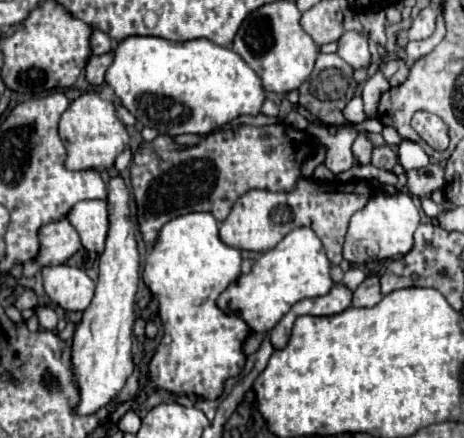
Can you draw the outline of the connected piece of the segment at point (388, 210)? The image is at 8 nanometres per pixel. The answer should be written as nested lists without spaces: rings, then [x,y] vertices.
[[[406,192],[374,194],[370,202],[350,218],[350,226],[344,240],[344,258],[352,264],[362,264],[380,252],[380,260],[406,254],[414,244],[414,230],[420,224],[420,210]]]

